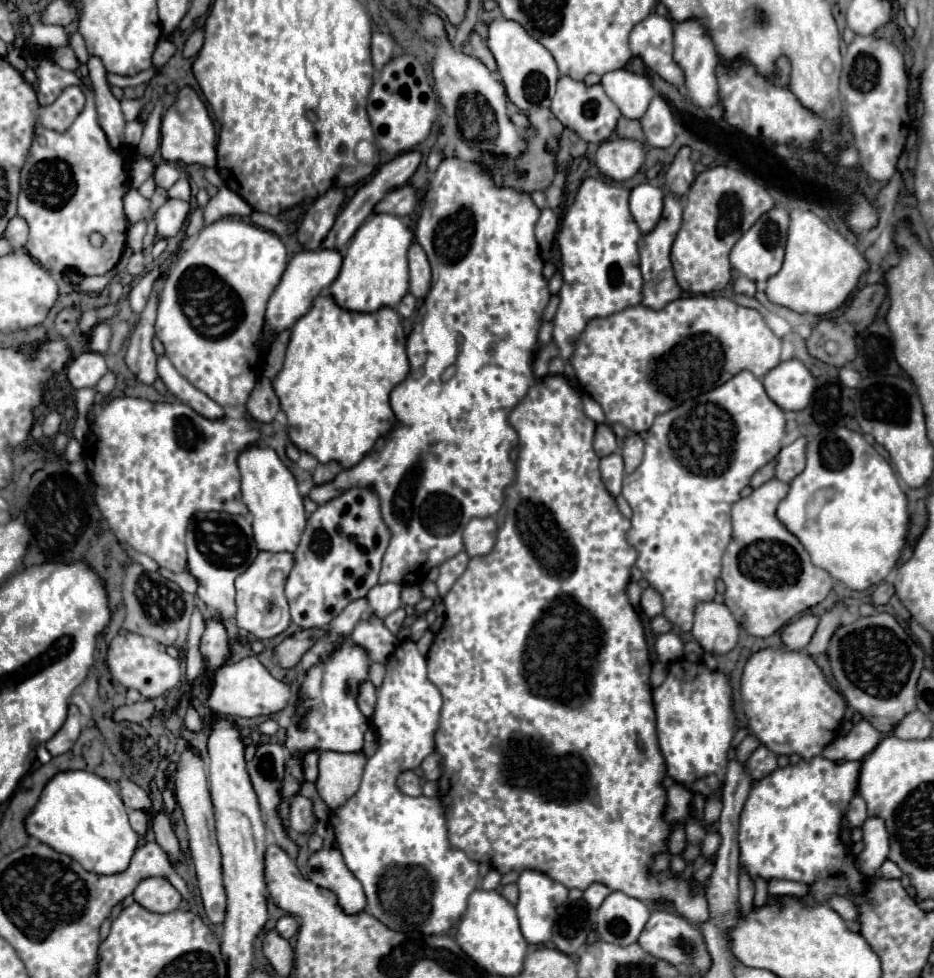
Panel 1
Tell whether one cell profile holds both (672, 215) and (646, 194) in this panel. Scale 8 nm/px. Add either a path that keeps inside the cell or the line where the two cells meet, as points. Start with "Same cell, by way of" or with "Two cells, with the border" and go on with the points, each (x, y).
Two cells, with the border (643, 234), (650, 233), (650, 231), (652, 231), (652, 229), (656, 227), (658, 221), (660, 220), (660, 217), (662, 216), (665, 189)

